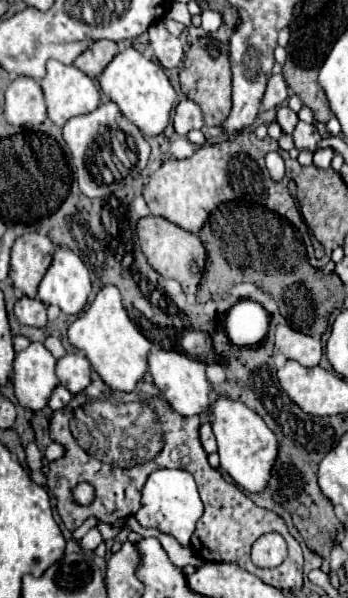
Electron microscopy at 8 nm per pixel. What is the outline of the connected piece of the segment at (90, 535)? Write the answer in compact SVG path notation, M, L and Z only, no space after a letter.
M91 528L91 530L79 540L79 544L81 544L83 550L95 550L101 542L103 542L103 538L101 538L101 532L99 532L97 528Z

